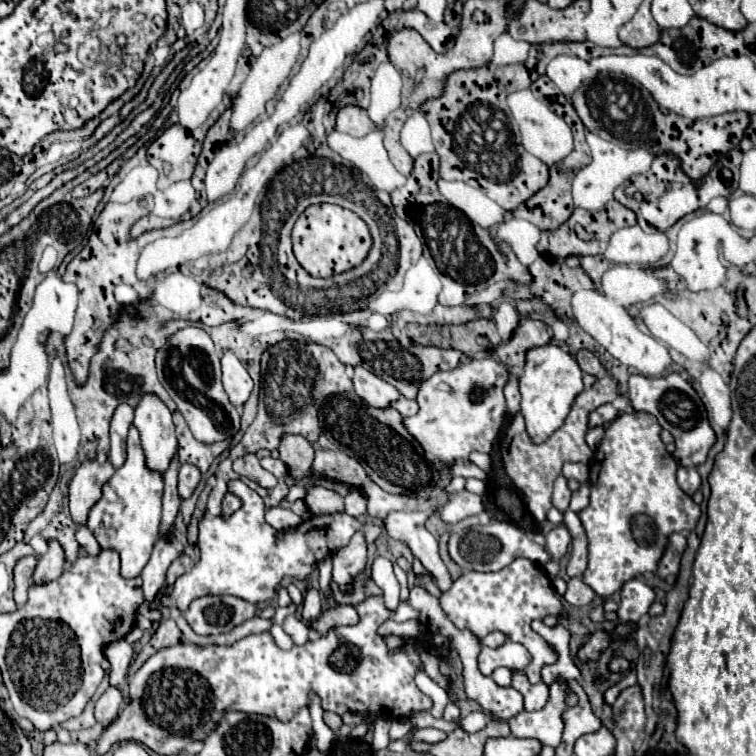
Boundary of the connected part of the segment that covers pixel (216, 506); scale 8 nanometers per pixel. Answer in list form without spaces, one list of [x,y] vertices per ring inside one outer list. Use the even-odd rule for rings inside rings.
[[[281,341],[275,347],[267,349],[261,357],[259,413],[255,421],[249,425],[249,429],[245,431],[241,443],[231,449],[229,457],[217,469],[215,487],[209,495],[207,511],[211,515],[221,515],[221,501],[227,493],[227,481],[235,479],[231,463],[237,457],[255,453],[259,449],[277,449],[281,437],[285,435],[301,435],[309,443],[315,443],[319,439],[319,427],[317,427],[319,397],[325,397],[331,393],[345,393],[351,389],[353,389],[353,383],[351,383],[351,377],[347,375],[347,367],[335,357],[335,353],[329,347],[315,345],[315,343],[307,345],[297,341]]]

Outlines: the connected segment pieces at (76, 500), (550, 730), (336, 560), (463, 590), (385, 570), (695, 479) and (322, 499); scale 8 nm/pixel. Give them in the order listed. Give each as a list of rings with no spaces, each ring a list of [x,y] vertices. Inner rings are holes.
[[[87,461],[83,463],[75,477],[69,483],[69,509],[71,509],[71,519],[77,527],[87,523],[87,513],[91,511],[91,505],[99,501],[103,495],[103,485],[111,479],[115,469],[111,467],[109,461],[99,465],[97,461]]]
[[[557,677],[555,681],[559,681],[559,685],[549,687],[549,699],[543,709],[535,713],[521,711],[519,715],[507,721],[513,737],[533,737],[533,739],[539,739],[543,745],[559,747],[561,733],[563,733],[561,715],[567,709],[565,699],[569,697],[571,689],[567,685],[567,679]]]
[[[355,533],[347,547],[339,549],[333,555],[333,581],[343,593],[353,591],[353,581],[363,573],[367,565],[367,543],[363,533]]]
[[[515,559],[511,565],[497,573],[463,573],[453,587],[441,595],[441,607],[447,617],[459,629],[471,629],[479,639],[491,631],[503,631],[509,641],[523,643],[531,653],[531,663],[525,667],[525,673],[531,683],[541,681],[541,669],[553,665],[553,649],[537,633],[531,631],[531,621],[543,619],[547,615],[559,615],[561,603],[555,595],[551,581],[541,573],[543,569],[527,559]]]
[[[377,557],[373,567],[371,567],[371,577],[381,587],[383,601],[385,601],[387,609],[395,611],[397,605],[399,605],[399,581],[395,579],[391,561],[383,559],[383,557]]]
[[[679,467],[677,481],[679,481],[679,487],[687,495],[693,495],[699,489],[699,485],[701,485],[701,477],[699,477],[699,473],[697,473],[695,467]]]
[[[309,487],[309,495],[305,501],[315,515],[343,511],[343,497],[331,489],[325,489],[325,487]]]

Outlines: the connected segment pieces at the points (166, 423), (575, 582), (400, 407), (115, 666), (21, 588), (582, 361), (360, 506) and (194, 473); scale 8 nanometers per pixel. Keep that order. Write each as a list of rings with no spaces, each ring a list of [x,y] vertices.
[[[143,395],[139,407],[135,409],[133,425],[141,435],[147,467],[163,475],[177,453],[177,437],[171,411],[157,395]]]
[[[573,577],[569,583],[567,583],[567,593],[565,593],[565,599],[571,603],[571,605],[589,605],[595,597],[595,591],[583,583],[581,577]]]
[[[401,397],[399,401],[395,401],[391,407],[397,409],[403,417],[411,417],[411,415],[415,415],[419,411],[417,401],[411,401],[411,399],[405,399],[405,397]]]
[[[113,641],[105,649],[105,657],[109,659],[111,665],[109,671],[110,685],[121,689],[124,703],[130,703],[131,698],[127,694],[125,677],[127,677],[129,663],[131,662],[131,657],[133,657],[133,647],[127,641]]]
[[[34,556],[23,557],[17,561],[15,565],[15,603],[17,607],[25,605],[27,603],[27,589],[31,587],[33,583],[33,572],[37,564],[37,559]]]
[[[579,351],[575,355],[575,359],[577,359],[577,363],[579,363],[579,367],[581,367],[583,373],[597,375],[601,371],[601,363],[599,363],[599,359],[591,351]]]
[[[351,489],[345,497],[345,513],[351,517],[361,517],[365,515],[365,511],[367,511],[367,499],[359,491]]]
[[[189,463],[181,465],[179,467],[179,485],[177,485],[179,487],[179,499],[189,499],[195,491],[199,479],[201,479],[201,473],[195,465],[189,465]]]

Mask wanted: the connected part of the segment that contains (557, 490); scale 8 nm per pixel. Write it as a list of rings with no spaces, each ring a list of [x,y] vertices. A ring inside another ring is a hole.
[[[559,475],[555,479],[555,487],[553,487],[553,507],[559,509],[561,513],[565,513],[569,507],[569,499],[571,499],[571,491],[567,487],[567,479],[563,475]]]

